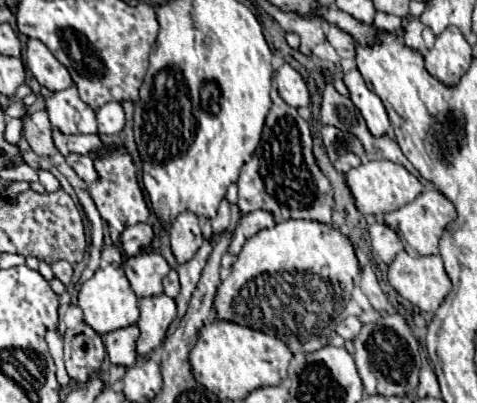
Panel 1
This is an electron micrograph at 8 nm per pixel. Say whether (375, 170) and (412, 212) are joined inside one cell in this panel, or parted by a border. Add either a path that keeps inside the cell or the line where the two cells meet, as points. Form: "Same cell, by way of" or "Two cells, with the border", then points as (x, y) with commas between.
Two cells, with the border (381, 219), (382, 216), (389, 214), (391, 211), (396, 211), (407, 205), (407, 203), (411, 203), (422, 193)

